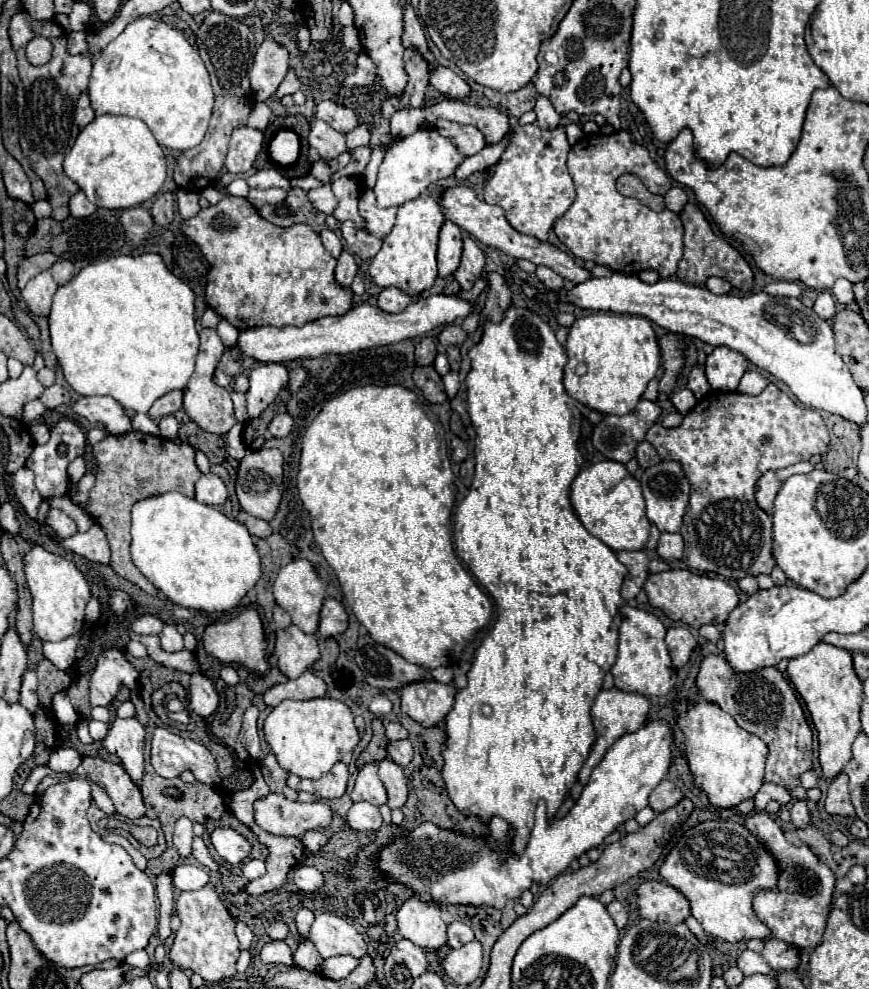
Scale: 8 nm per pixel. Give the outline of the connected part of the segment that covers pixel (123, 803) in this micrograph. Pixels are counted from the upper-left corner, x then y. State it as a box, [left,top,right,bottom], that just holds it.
[77,757,145,819]

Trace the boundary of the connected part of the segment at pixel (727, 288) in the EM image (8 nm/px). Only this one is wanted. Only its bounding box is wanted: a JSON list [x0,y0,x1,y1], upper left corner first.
[705,277,733,295]

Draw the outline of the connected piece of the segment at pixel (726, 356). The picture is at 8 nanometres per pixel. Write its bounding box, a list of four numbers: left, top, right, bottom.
[705,347,749,391]

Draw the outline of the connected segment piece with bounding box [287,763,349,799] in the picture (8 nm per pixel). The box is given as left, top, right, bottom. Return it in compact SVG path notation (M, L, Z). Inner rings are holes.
M335 763L333 769L321 779L301 779L297 775L289 775L287 785L293 791L307 791L307 793L315 795L317 799L337 799L345 793L347 777L349 777L347 765Z

